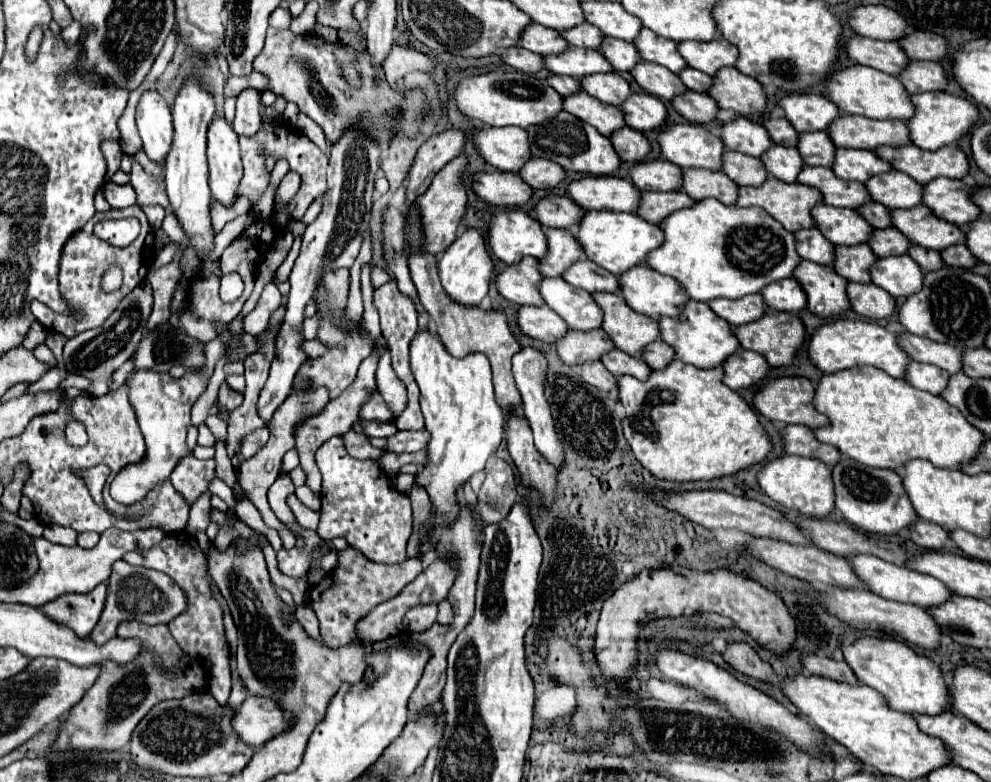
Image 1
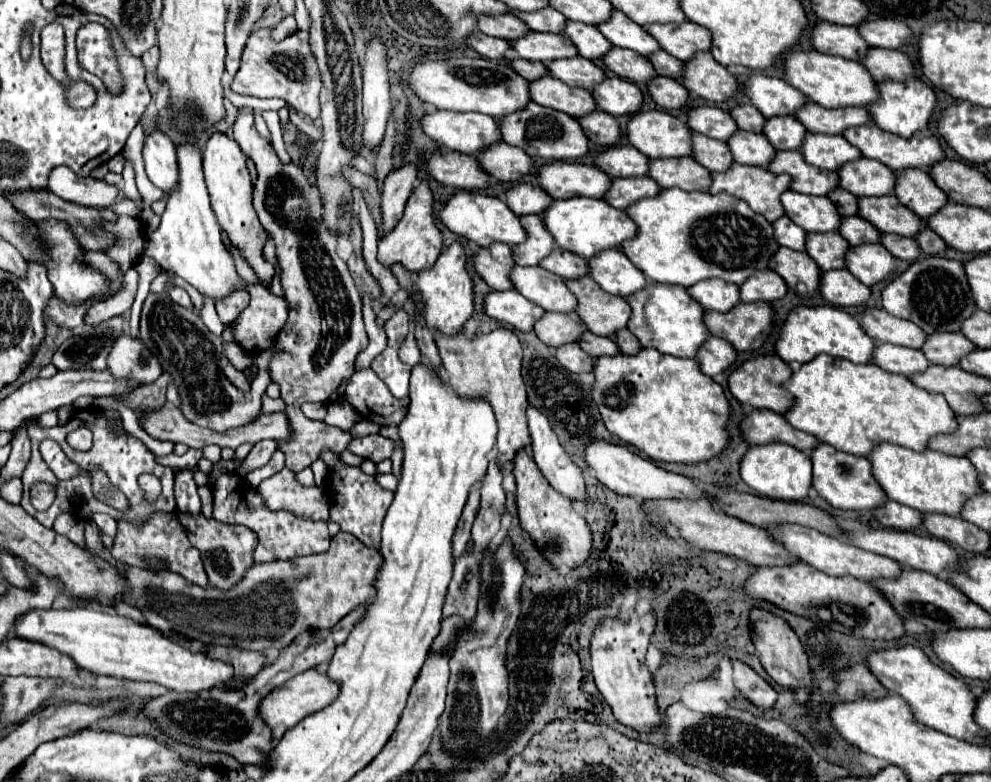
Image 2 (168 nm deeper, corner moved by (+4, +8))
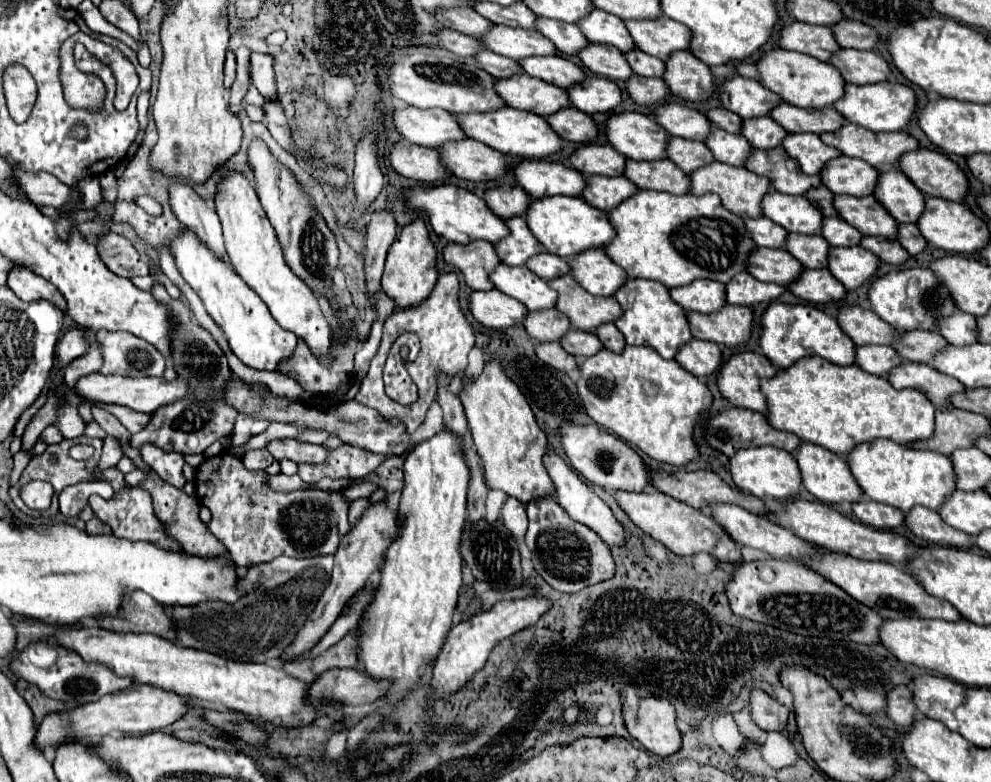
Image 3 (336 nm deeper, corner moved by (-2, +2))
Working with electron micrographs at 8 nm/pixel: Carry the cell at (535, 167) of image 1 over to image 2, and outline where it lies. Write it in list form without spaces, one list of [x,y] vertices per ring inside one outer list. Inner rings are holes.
[[[495,142],[481,148],[477,152],[477,164],[489,176],[501,182],[515,182],[533,166],[531,158],[523,150],[517,150],[515,146],[509,146],[505,142]]]

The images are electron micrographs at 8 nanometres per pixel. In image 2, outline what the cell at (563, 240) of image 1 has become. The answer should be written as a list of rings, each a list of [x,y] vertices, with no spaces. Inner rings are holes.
[[[527,214],[521,216],[521,226],[527,232],[525,242],[515,244],[513,260],[519,266],[537,266],[541,258],[545,258],[553,250],[553,238],[549,238],[549,232],[545,232],[545,226],[541,226],[541,216]]]

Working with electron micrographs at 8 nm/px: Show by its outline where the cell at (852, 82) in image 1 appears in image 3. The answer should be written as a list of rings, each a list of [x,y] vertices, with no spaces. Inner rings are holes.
[[[771,50],[765,52],[757,64],[761,82],[765,88],[777,92],[787,104],[799,106],[799,108],[827,108],[833,106],[835,100],[841,98],[841,92],[845,90],[845,80],[839,76],[837,68],[831,68],[829,62],[821,62],[817,58],[811,58],[801,52],[791,50]]]

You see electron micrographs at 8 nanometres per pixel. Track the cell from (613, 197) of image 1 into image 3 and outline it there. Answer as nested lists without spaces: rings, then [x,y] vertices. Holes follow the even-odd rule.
[[[523,160],[513,172],[517,182],[529,192],[533,200],[555,194],[581,196],[587,184],[581,172],[551,160]]]

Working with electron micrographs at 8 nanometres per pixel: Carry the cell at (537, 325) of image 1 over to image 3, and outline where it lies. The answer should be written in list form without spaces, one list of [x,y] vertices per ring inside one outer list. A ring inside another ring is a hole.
[[[499,290],[473,292],[471,294],[473,316],[489,328],[511,328],[523,324],[523,316],[529,312],[517,300]]]

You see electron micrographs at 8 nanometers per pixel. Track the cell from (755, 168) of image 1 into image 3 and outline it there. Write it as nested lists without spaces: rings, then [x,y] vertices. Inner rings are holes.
[[[679,138],[669,140],[667,156],[687,174],[715,162],[715,156],[711,156],[711,150],[705,144],[699,144],[695,140],[679,140]]]

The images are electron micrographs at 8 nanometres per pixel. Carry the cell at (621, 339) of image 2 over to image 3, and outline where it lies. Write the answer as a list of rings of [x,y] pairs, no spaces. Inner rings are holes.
[[[603,324],[597,328],[597,336],[603,342],[603,346],[611,352],[623,352],[623,348],[627,346],[627,342],[623,340],[623,334],[619,332],[619,328],[615,328],[615,324]]]

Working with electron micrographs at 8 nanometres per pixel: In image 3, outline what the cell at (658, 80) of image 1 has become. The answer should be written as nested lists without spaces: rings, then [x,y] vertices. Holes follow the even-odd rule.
[[[589,44],[585,50],[581,50],[579,58],[597,76],[603,76],[615,82],[627,82],[633,76],[625,54],[619,52],[619,48],[615,46]]]

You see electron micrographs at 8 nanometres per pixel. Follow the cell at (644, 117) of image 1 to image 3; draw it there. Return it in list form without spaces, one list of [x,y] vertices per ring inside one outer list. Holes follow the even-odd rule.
[[[601,76],[585,78],[581,84],[571,86],[569,90],[571,106],[587,112],[587,114],[599,114],[599,112],[613,112],[623,102],[621,88]]]

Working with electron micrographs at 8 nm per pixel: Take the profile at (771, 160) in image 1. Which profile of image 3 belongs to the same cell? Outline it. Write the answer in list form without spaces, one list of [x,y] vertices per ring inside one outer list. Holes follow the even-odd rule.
[[[715,128],[705,144],[713,152],[715,160],[731,166],[743,166],[747,156],[751,156],[751,144],[747,144],[741,134],[729,134],[721,128]]]

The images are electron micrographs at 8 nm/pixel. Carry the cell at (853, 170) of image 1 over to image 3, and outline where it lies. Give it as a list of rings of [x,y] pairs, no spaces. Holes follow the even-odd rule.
[[[789,134],[783,140],[783,148],[791,158],[799,160],[801,170],[807,174],[821,174],[823,164],[841,156],[837,148],[823,144],[817,134]]]

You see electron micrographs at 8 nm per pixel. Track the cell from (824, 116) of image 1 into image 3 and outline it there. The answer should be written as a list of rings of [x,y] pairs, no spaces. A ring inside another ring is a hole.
[[[733,76],[719,88],[719,98],[727,110],[733,110],[741,118],[767,116],[771,108],[783,104],[781,96],[765,88],[759,80]]]

